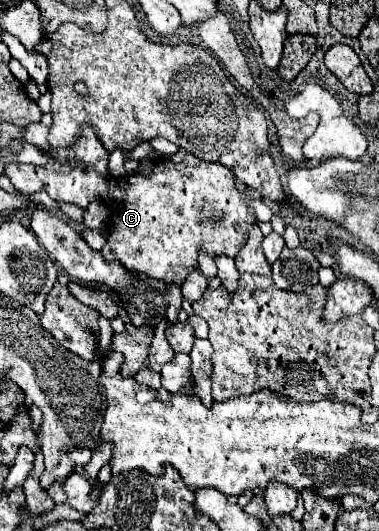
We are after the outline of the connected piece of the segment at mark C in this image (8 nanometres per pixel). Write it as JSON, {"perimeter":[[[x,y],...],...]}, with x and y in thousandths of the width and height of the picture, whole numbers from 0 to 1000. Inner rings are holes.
{"perimeter":[[[219,237],[193,275],[161,282],[135,279],[129,290],[145,298],[203,298],[224,320],[145,328],[98,316],[124,365],[150,380],[182,380],[214,392],[245,373],[277,377],[293,395],[293,441],[266,478],[288,493],[319,493],[340,512],[478,539],[504,505],[520,501],[520,478],[530,471],[557,482],[594,478],[620,486],[646,463],[646,448],[673,418],[673,403],[646,384],[646,369],[604,320],[578,305],[525,301],[478,279],[456,294],[409,301],[398,331],[351,328],[314,339],[288,331],[282,282],[235,237]]]}

